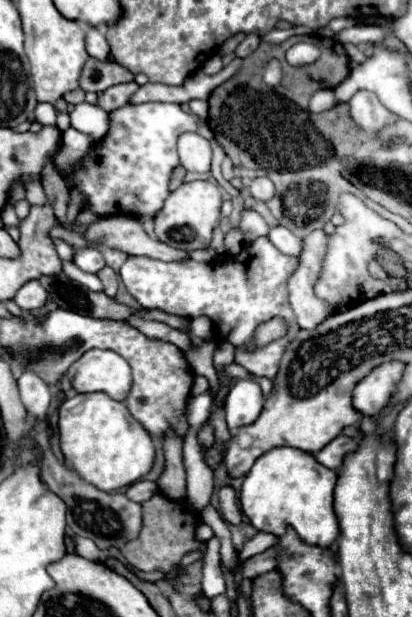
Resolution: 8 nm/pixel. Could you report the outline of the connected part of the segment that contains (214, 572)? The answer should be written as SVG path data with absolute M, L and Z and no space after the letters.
M214 536L214 538L208 542L206 556L204 556L204 580L202 580L202 590L204 590L208 596L226 594L226 582L224 582L222 568L220 568L218 548L220 548L220 542L218 542L218 538Z

